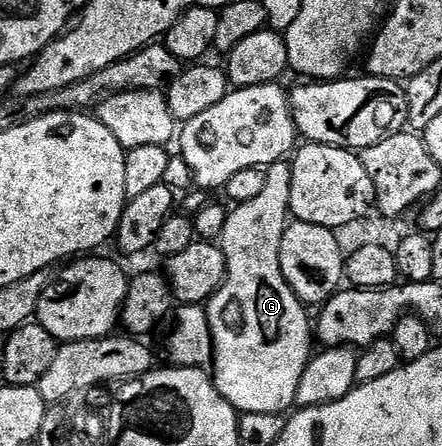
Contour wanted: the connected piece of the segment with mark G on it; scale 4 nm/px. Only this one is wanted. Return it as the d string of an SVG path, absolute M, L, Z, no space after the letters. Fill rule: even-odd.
M286 161L271 163L265 168L264 190L252 197L252 201L237 204L234 211L227 214L220 236L220 246L226 254L226 280L205 304L214 342L212 378L218 392L239 413L281 415L289 412L295 406L296 385L300 385L300 377L304 377L304 369L312 358L312 319L306 316L307 304L302 303L296 293L292 293L290 283L284 281L284 273L280 269L280 241L286 232L290 215L290 169L291 164Z

